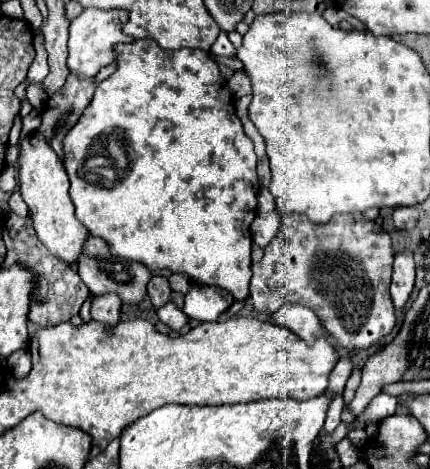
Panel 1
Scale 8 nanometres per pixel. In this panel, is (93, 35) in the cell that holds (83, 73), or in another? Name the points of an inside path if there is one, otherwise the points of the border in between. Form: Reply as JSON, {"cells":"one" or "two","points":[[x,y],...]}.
{"cells":"one","points":[[91,65]]}

